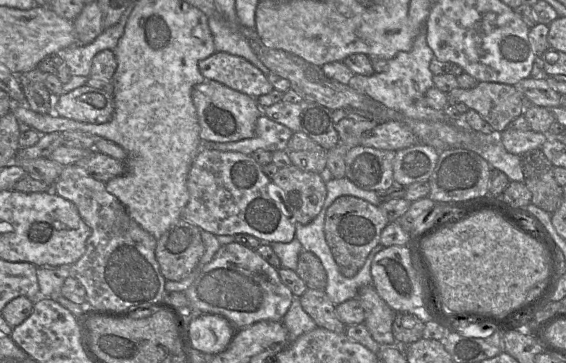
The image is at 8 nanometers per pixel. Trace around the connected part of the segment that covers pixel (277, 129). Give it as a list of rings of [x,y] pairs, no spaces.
[[[261,114],[257,119],[254,137],[228,143],[200,142],[200,148],[239,152],[245,155],[250,155],[257,150],[265,150],[271,153],[275,151],[287,152],[287,144],[292,135],[293,132],[289,128]]]

